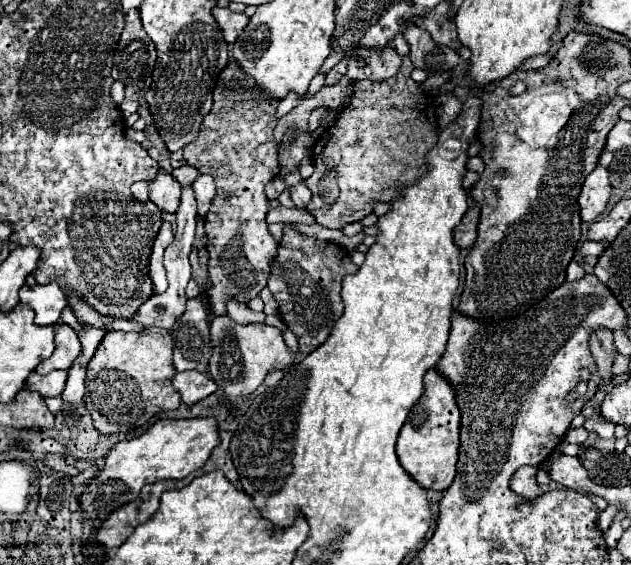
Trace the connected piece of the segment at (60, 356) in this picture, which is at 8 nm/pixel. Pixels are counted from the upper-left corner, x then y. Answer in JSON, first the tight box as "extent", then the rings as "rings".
{"extent":[36,320,80,374],"rings":[[[58,320],[54,324],[54,332],[56,332],[56,350],[46,362],[38,364],[36,368],[38,374],[50,374],[52,370],[68,370],[70,364],[78,358],[80,340],[76,330],[64,324],[62,320]]]}

